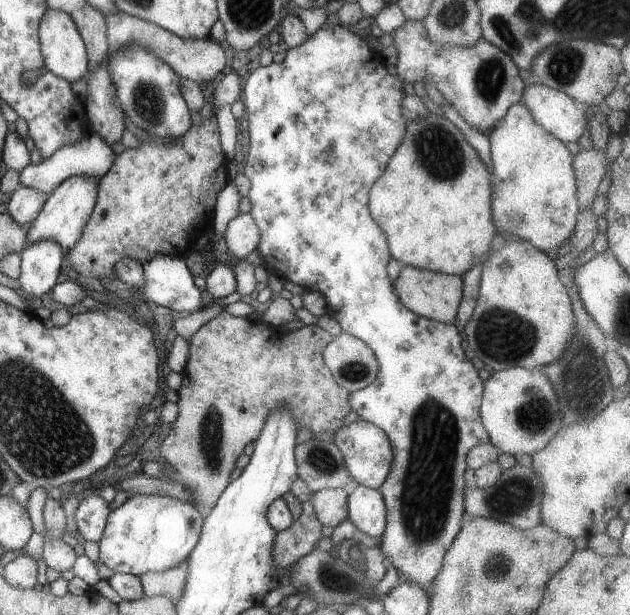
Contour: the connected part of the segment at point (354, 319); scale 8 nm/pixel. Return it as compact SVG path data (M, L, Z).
M339 23L326 28L318 27L317 30L304 38L296 46L290 47L284 59L280 63L270 63L267 66L256 66L248 76L242 80L241 99L244 108L248 111L248 134L249 148L246 152L245 162L241 165L241 173L248 178L250 188L248 190L248 202L250 202L250 214L260 230L260 242L256 249L262 254L262 266L268 275L281 277L290 280L294 284L301 286L304 291L320 292L328 302L328 313L336 320L342 333L349 334L364 342L375 356L378 368L374 380L354 392L348 393L348 406L356 413L358 419L369 422L380 428L390 443L392 450L392 460L390 468L384 482L379 486L385 504L385 527L383 533L378 538L378 547L386 558L390 558L391 566L400 574L402 579L409 583L415 583L423 591L432 594L433 578L438 574L443 563L443 556L448 547L452 544L453 538L458 534L461 523L465 518L463 510L463 496L466 488L462 474L467 467L465 463L466 453L476 445L489 442L486 429L482 426L479 417L479 406L481 394L483 393L483 381L478 377L476 368L464 356L464 351L460 348L462 337L458 333L454 324L439 323L424 317L416 316L410 312L399 301L397 294L392 292L391 280L386 275L386 263L391 258L386 246L386 238L376 226L376 222L370 218L368 210L368 192L372 182L384 172L386 164L394 150L400 144L408 121L402 116L400 103L402 97L406 95L403 82L394 75L391 75L385 67L381 55L376 50L372 50L364 37L359 37L350 28Z

